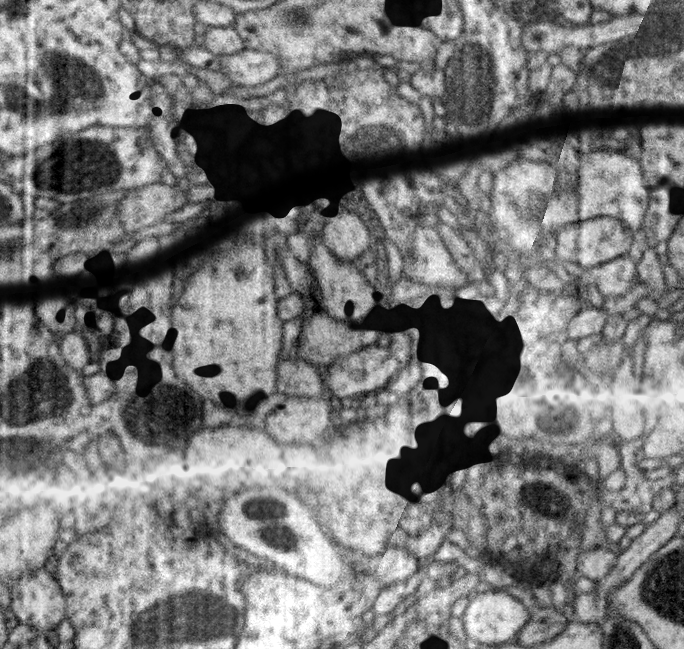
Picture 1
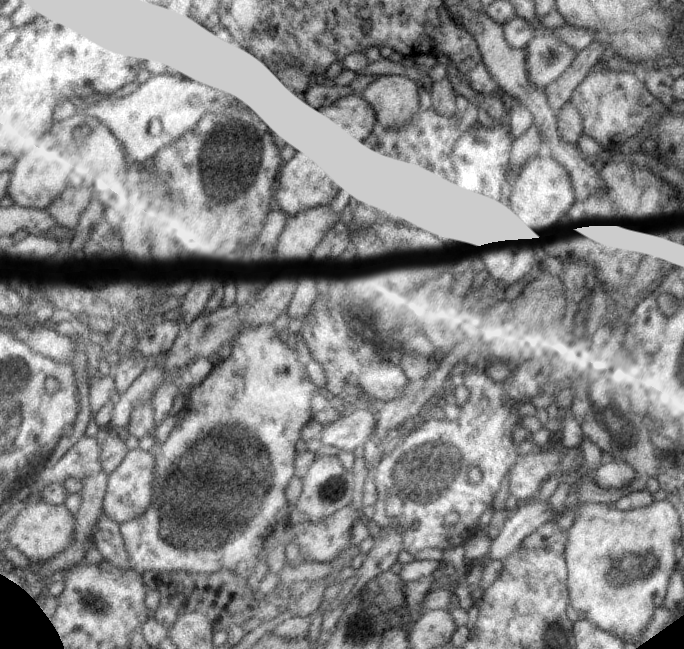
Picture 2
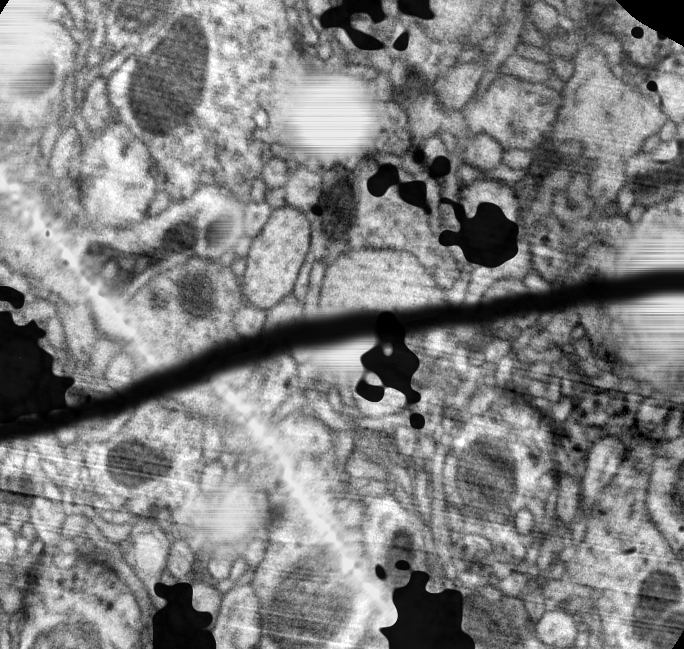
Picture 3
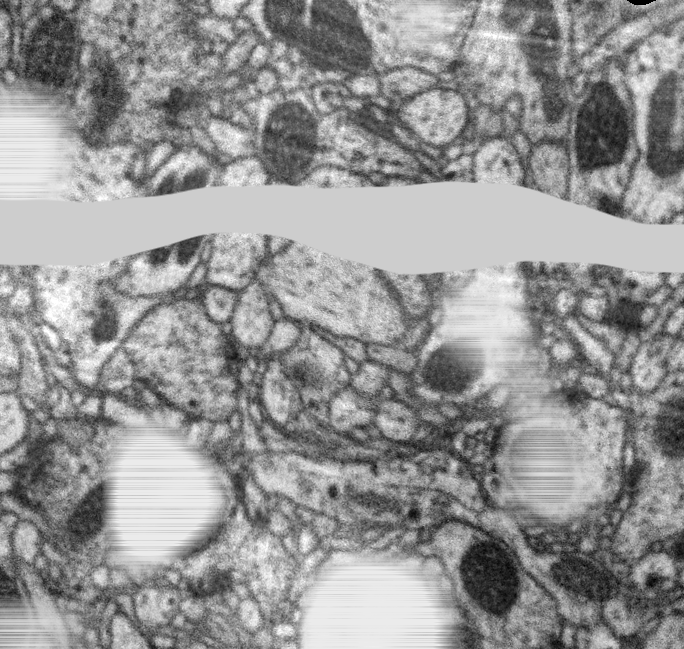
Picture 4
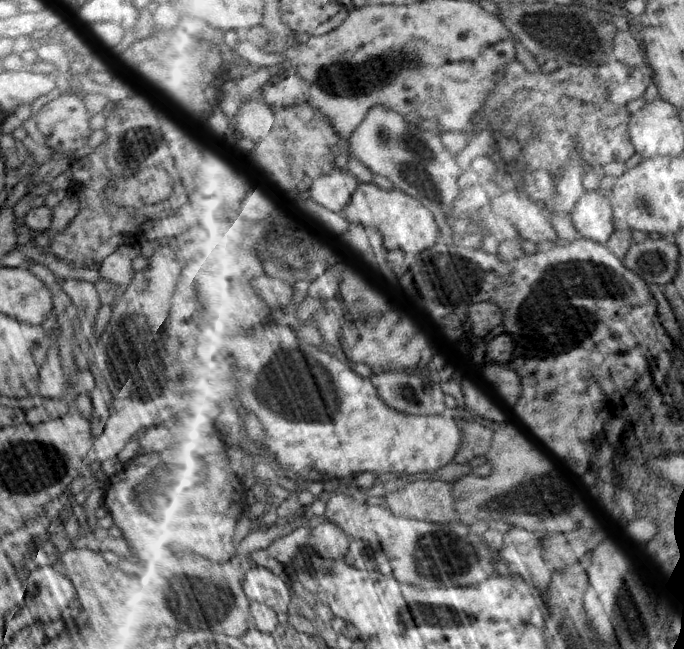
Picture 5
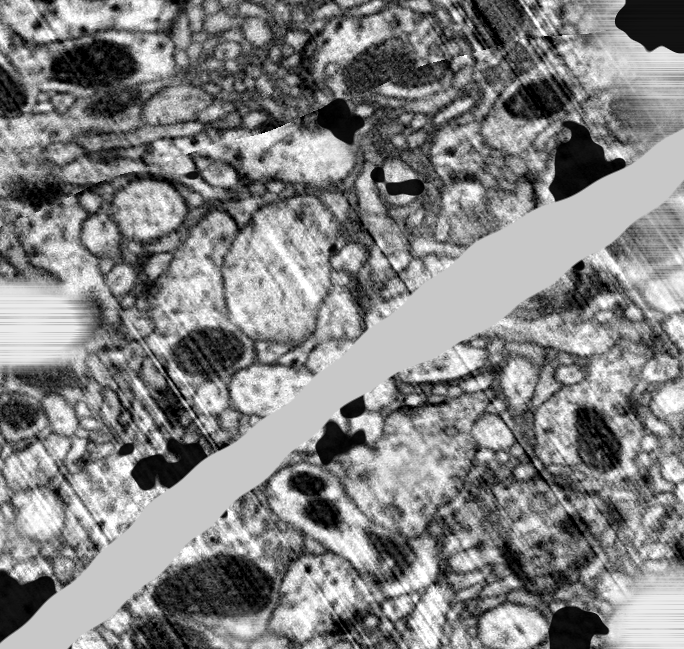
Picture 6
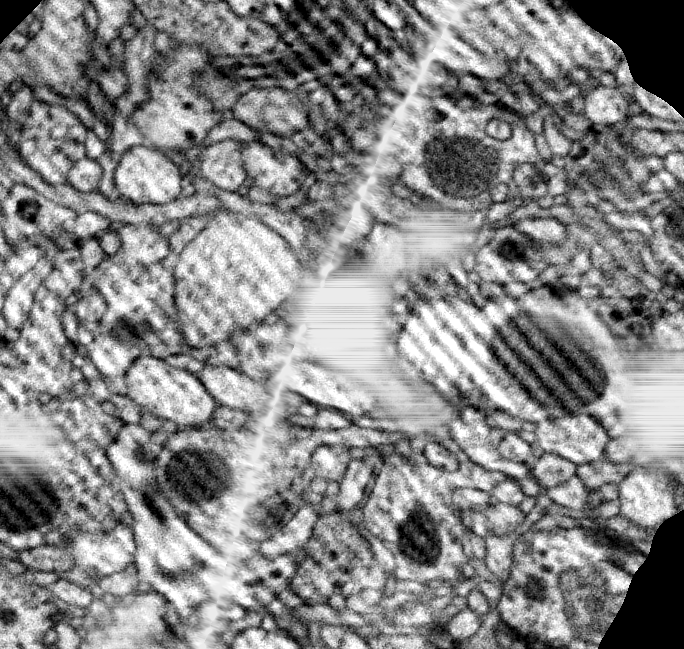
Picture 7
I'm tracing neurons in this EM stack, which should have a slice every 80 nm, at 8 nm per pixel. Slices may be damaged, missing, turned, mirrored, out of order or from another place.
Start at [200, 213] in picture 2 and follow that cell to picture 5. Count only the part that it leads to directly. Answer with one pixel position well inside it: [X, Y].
[284, 151]

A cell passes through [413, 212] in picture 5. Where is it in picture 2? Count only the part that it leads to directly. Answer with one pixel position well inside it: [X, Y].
[315, 173]

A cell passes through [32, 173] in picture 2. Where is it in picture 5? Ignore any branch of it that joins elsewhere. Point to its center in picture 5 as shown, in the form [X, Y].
[232, 0]

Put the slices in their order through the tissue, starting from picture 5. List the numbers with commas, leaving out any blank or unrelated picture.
5, 4, 1, 6, 3, 7, 2

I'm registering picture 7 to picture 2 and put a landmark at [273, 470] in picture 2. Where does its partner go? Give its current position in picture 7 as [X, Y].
[506, 310]

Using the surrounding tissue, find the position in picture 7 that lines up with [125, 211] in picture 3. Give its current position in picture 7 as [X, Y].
[124, 540]

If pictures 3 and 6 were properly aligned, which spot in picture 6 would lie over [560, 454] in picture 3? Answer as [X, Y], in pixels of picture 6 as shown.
[325, 25]

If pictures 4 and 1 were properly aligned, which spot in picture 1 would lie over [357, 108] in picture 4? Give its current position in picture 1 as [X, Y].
[102, 353]

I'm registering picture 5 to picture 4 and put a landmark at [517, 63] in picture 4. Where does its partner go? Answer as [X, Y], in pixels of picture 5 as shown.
[534, 476]

